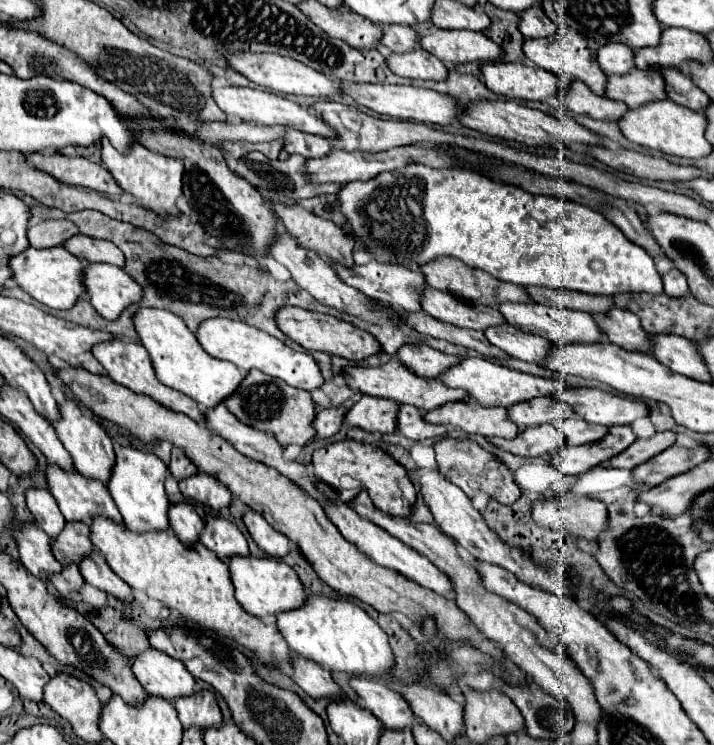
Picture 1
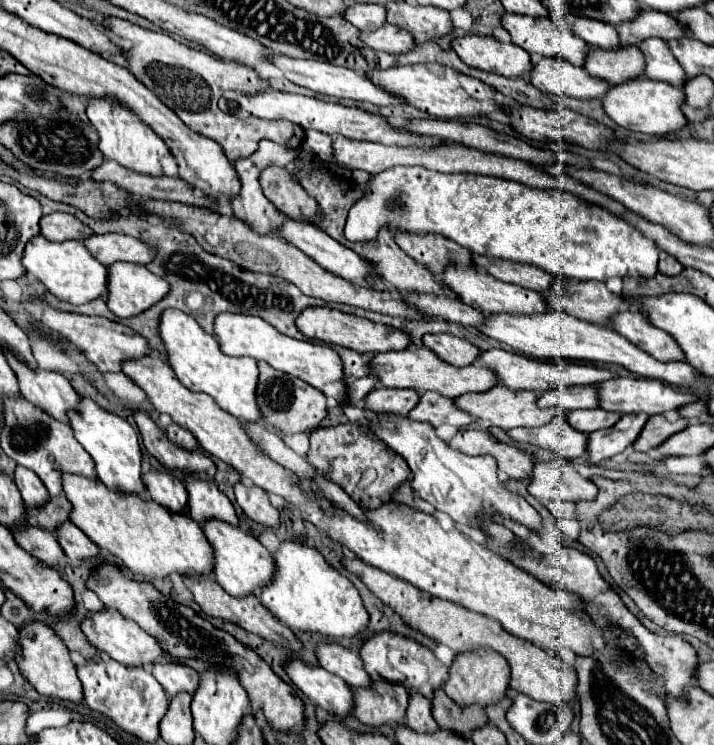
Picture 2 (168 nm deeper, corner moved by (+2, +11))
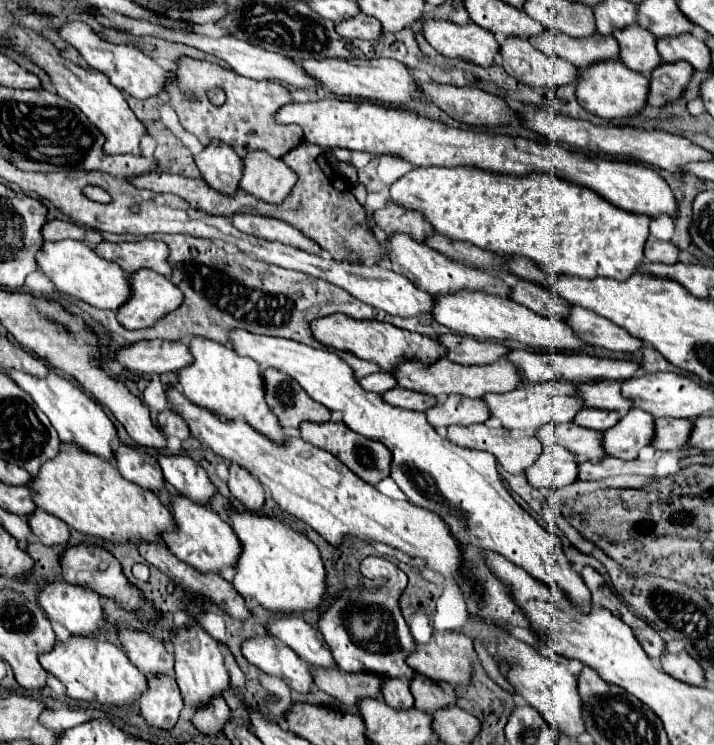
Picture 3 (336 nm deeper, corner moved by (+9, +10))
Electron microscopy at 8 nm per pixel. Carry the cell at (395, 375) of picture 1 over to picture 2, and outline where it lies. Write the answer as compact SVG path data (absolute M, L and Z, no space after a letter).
M420 346L418 350L404 348L398 352L376 354L370 362L370 370L372 370L372 374L378 376L378 382L384 388L410 388L410 390L416 390L420 394L434 390L434 392L448 396L448 398L456 398L456 396L466 394L466 392L482 392L482 390L488 390L488 388L498 384L498 380L494 380L494 372L490 372L488 368L482 368L478 364L470 364L464 368L450 366L450 364L438 360L438 356L432 354L424 346Z

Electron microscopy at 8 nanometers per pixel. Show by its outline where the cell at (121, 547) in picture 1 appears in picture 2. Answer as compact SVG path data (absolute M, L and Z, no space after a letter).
M78 474L64 476L64 492L66 498L74 504L72 522L102 550L114 554L130 572L144 576L146 580L162 580L170 578L172 574L178 576L208 576L214 572L214 548L204 536L198 522L190 516L172 514L170 510L162 508L154 500L134 500L134 496L118 496L118 492L110 492L102 482L88 480Z

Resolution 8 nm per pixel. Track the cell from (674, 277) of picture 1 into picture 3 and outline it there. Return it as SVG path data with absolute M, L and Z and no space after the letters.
M649 237L645 243L645 259L651 263L675 263L679 261L679 247L671 241L659 241Z

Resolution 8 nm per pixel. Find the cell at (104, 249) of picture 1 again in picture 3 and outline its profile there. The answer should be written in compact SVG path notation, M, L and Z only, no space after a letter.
M133 241L133 243L99 243L95 251L121 265L127 273L135 273L143 267L153 269L165 277L171 277L171 265L169 265L169 247L163 241Z

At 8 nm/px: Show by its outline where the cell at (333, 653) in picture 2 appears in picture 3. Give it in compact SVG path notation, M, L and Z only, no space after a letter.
M271 617L267 621L267 631L291 647L309 665L335 667L335 659L331 657L321 633L301 617Z

